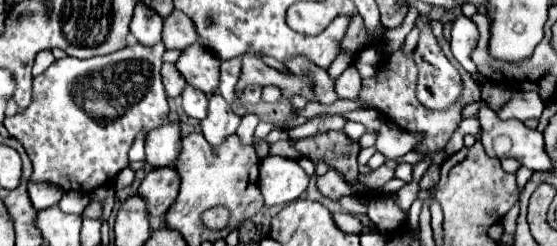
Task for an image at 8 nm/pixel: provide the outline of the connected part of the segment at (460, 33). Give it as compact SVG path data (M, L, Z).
M458 16L452 24L452 40L450 40L452 54L470 74L480 74L476 64L472 62L472 50L476 42L478 42L478 28L474 26L474 22L466 16Z

